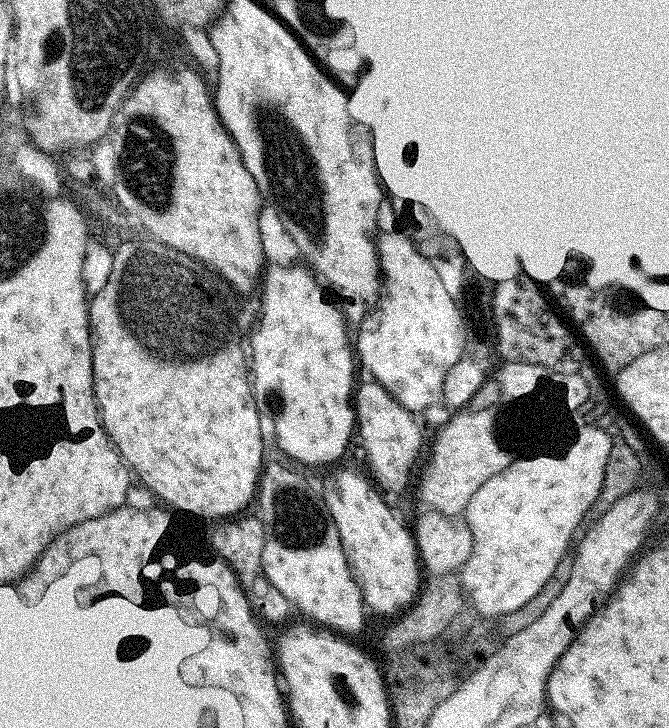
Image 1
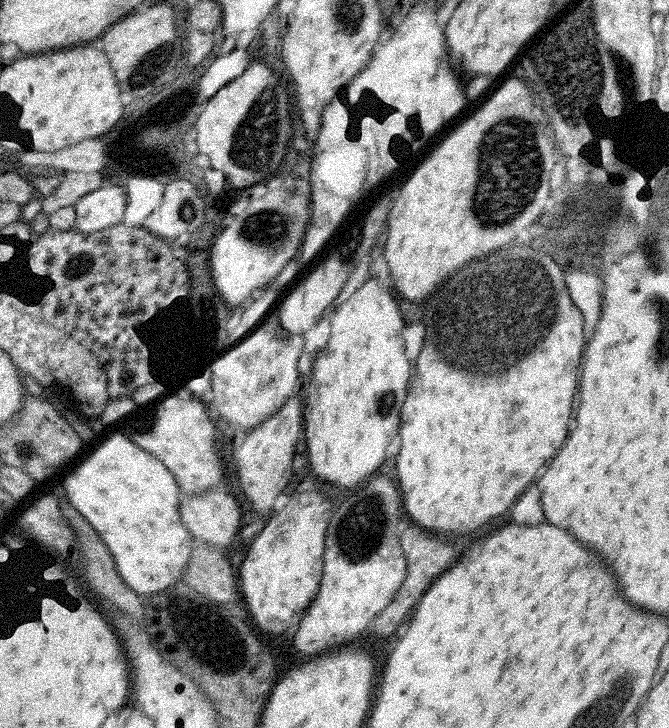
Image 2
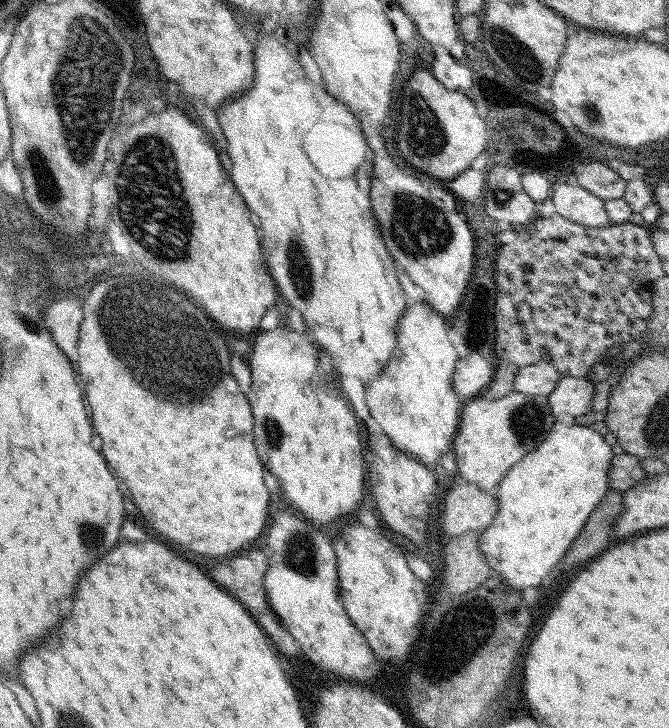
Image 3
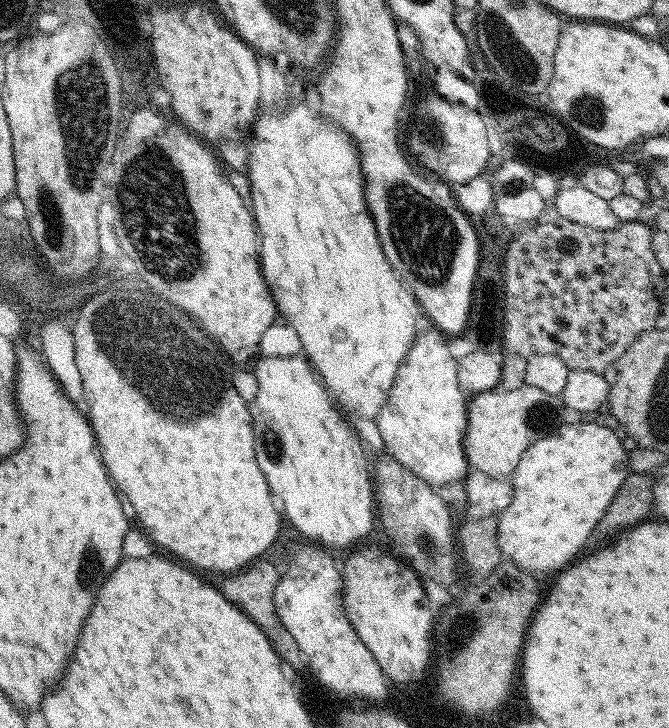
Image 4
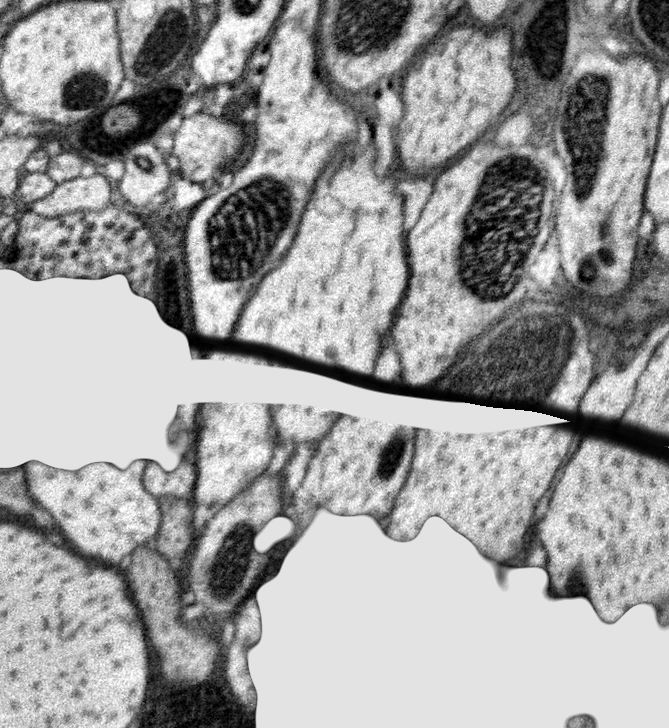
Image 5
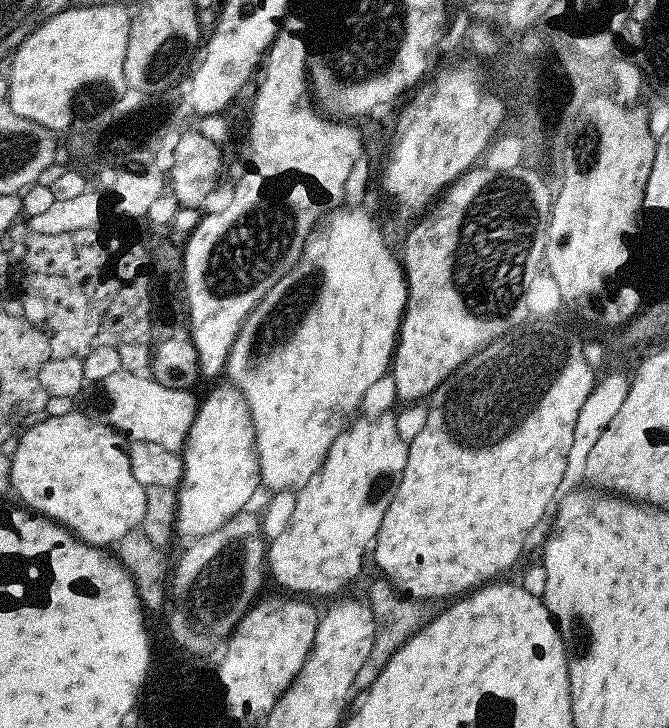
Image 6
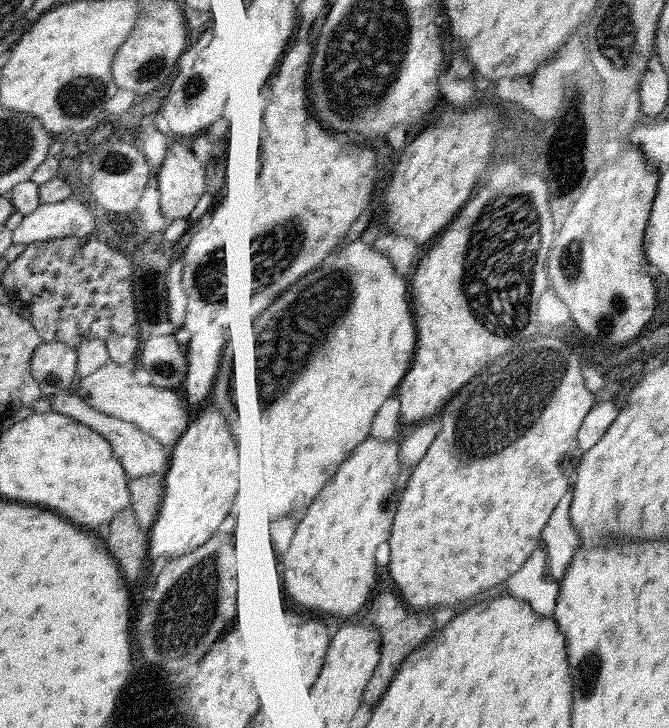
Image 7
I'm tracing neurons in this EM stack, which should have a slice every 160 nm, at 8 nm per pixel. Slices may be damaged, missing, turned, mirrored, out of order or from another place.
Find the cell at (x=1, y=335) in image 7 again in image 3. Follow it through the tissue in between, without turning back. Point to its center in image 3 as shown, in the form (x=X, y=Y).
(x=659, y=407)

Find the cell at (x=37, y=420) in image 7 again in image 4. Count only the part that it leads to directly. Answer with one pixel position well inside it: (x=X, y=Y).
(x=563, y=482)

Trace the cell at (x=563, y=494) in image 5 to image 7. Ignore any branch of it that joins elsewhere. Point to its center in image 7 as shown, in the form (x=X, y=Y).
(x=648, y=628)

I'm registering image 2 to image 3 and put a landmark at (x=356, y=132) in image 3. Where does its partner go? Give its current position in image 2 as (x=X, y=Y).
(x=324, y=145)

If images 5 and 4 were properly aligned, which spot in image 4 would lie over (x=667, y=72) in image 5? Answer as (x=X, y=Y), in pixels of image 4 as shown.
(x=0, y=79)

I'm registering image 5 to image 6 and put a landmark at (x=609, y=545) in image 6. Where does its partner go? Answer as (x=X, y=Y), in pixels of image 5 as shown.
(x=612, y=532)

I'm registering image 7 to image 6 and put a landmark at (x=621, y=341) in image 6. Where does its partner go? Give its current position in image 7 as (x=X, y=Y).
(x=628, y=340)

